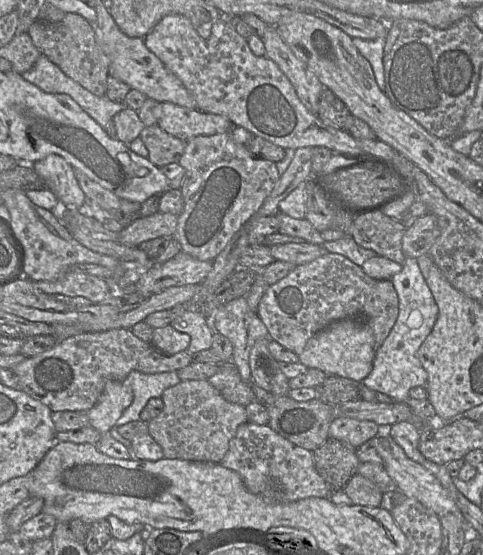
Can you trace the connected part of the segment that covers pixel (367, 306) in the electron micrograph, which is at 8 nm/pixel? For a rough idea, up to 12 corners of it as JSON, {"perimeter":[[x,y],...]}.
{"perimeter":[[327,253],[270,285],[257,314],[298,356],[334,321],[399,314],[391,280]]}

